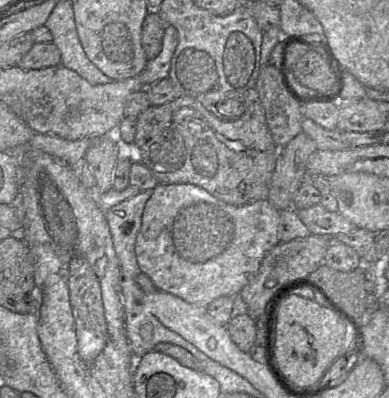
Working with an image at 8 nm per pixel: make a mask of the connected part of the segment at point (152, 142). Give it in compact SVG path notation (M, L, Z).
M251 88L246 92L244 103L245 113L234 122L220 120L198 100L190 96L180 95L164 105L151 105L136 119L133 145L141 154L141 163L150 170L158 183L193 184L231 205L241 206L268 200L270 181L275 171L280 148L272 139L256 88Z

